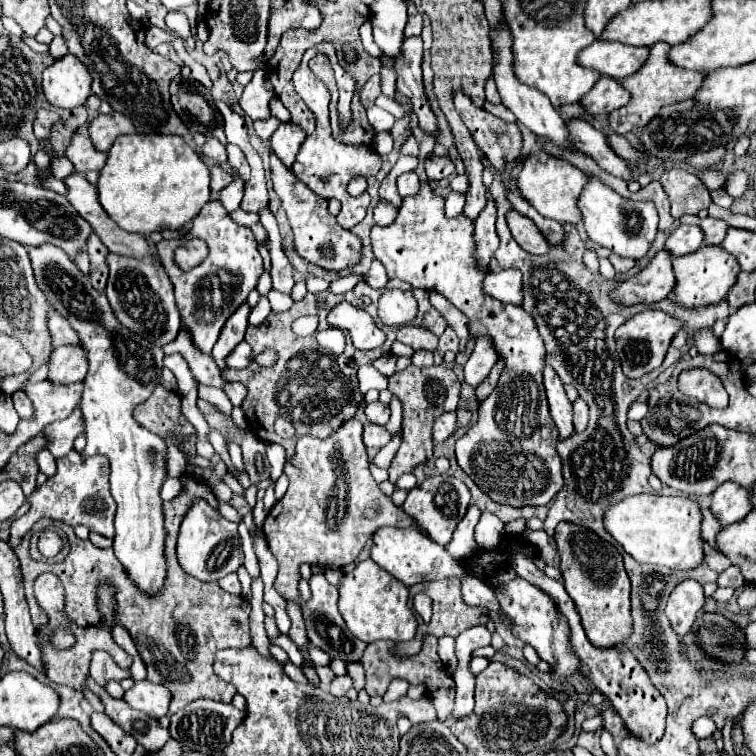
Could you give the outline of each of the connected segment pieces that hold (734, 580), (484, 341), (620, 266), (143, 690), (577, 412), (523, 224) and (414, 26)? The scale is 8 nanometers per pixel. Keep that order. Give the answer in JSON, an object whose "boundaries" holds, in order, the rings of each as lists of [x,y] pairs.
{"boundaries":[[[[728,567],[726,571],[722,571],[720,573],[720,577],[718,577],[718,587],[742,587],[744,585],[744,579],[742,579],[742,573],[740,573],[740,569],[738,567]]],[[[478,337],[476,339],[474,353],[470,355],[468,363],[464,365],[464,381],[470,387],[478,387],[498,361],[498,355],[492,347],[492,340],[488,337]]],[[[610,253],[608,259],[612,261],[616,273],[624,273],[624,271],[628,271],[628,269],[634,267],[634,259],[630,259],[630,257],[620,257],[620,255],[616,255],[616,253]]],[[[136,681],[136,685],[124,693],[124,701],[138,711],[144,711],[146,715],[160,719],[168,713],[170,705],[170,691],[164,685],[156,685],[150,681]]],[[[578,399],[574,403],[574,433],[582,433],[588,425],[588,405]]],[[[516,209],[508,211],[506,219],[508,219],[508,227],[510,227],[516,243],[518,243],[524,251],[528,251],[528,253],[532,253],[532,255],[544,255],[544,253],[548,253],[548,251],[552,249],[552,247],[548,245],[546,237],[540,233],[540,229],[536,229],[534,221],[530,221],[528,217],[520,215]]],[[[408,5],[408,25],[406,25],[406,37],[418,37],[422,33],[422,15],[416,11],[414,5]]]]}

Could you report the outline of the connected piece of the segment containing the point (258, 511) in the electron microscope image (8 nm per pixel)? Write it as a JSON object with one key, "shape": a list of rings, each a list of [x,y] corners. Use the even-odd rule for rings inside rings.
{"shape":[[[262,499],[257,501],[257,504],[254,510],[252,511],[252,515],[256,526],[258,527],[259,531],[261,531],[261,535],[265,537],[262,528],[263,528],[263,522],[267,516],[267,513],[264,510],[264,503]]]}

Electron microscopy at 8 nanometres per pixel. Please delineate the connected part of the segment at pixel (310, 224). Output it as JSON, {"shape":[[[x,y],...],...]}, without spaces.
{"shape":[[[272,153],[270,157],[270,165],[272,165],[272,183],[274,183],[274,191],[282,201],[282,207],[288,215],[288,223],[292,227],[294,233],[294,247],[296,251],[310,263],[322,267],[322,269],[334,269],[334,271],[342,271],[346,267],[352,267],[360,261],[362,257],[362,241],[358,235],[354,235],[352,231],[346,231],[338,225],[336,217],[332,217],[328,213],[328,201],[320,199],[316,193],[312,193],[302,181],[298,181],[294,177],[294,173],[282,165],[282,161]]]}

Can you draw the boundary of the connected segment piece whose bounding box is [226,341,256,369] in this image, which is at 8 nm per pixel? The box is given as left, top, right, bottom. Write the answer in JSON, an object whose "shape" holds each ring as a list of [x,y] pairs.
{"shape":[[[240,343],[234,351],[232,351],[232,355],[226,359],[228,361],[228,367],[232,367],[232,369],[244,369],[250,361],[254,361],[256,359],[256,355],[252,353],[252,349],[248,347],[248,343]]]}

